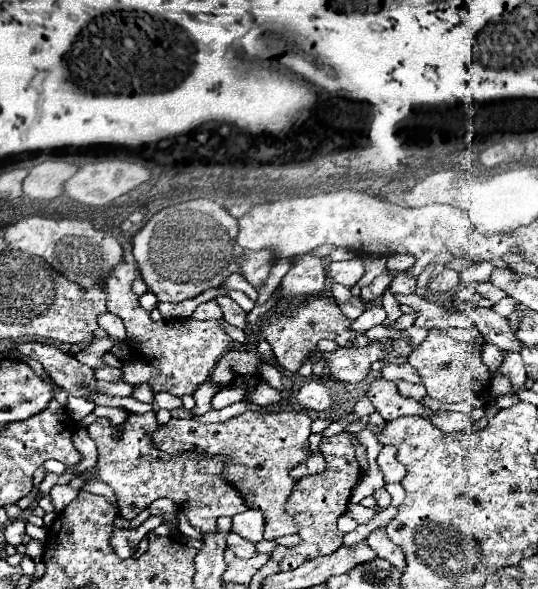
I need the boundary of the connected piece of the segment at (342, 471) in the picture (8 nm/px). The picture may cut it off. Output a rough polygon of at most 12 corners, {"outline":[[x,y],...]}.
{"outline":[[350,432],[322,438],[322,474],[298,480],[286,510],[300,544],[282,572],[342,546],[336,520],[362,478]]}

